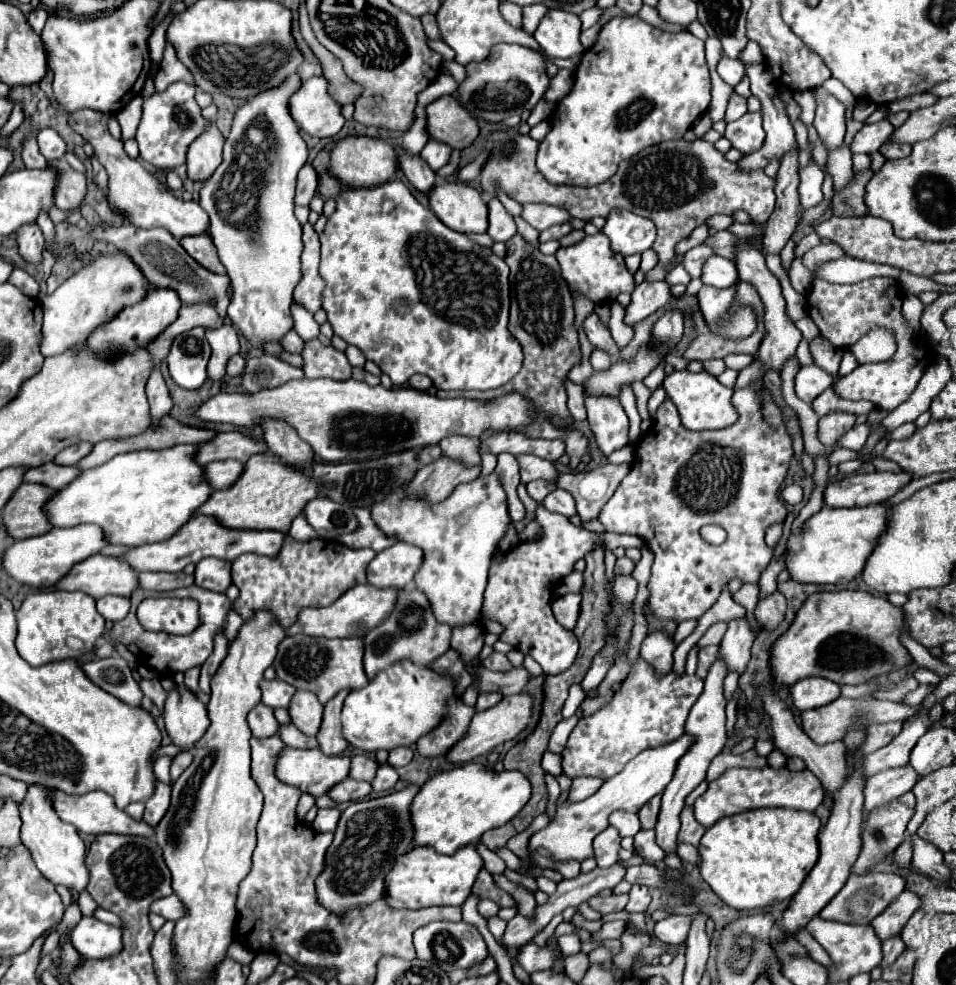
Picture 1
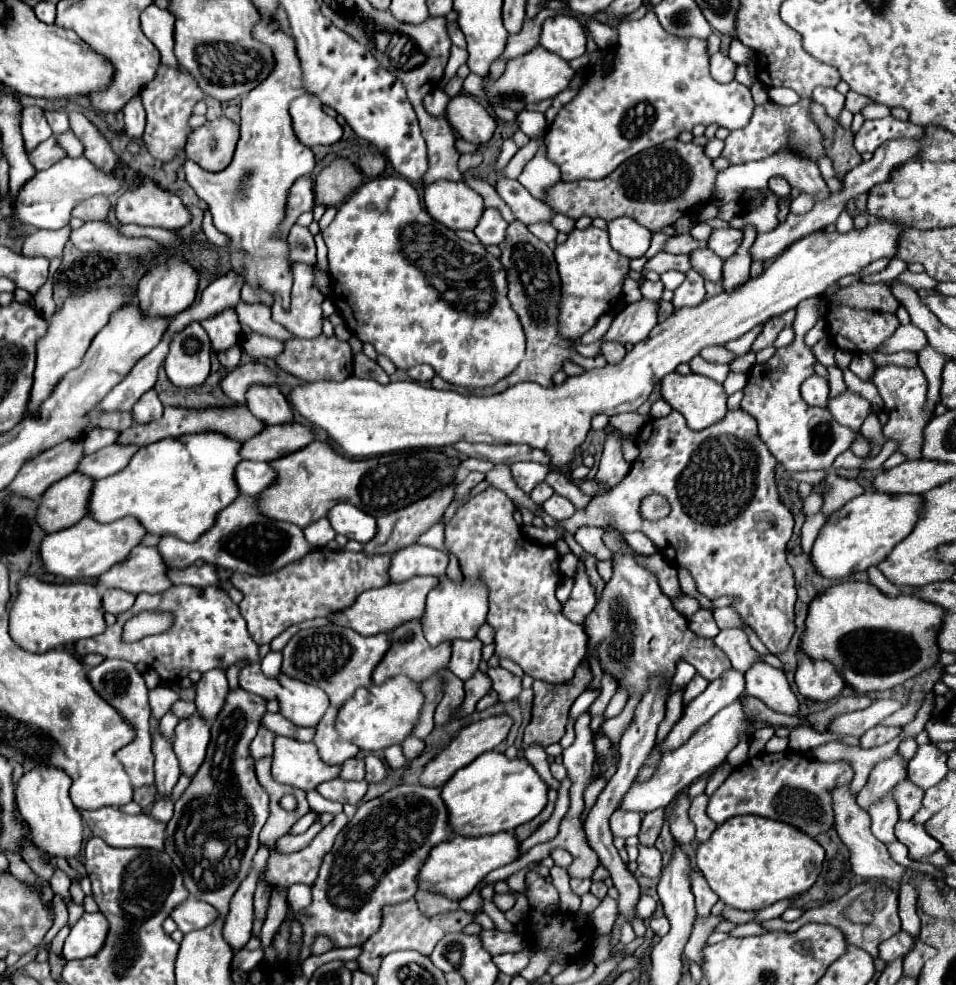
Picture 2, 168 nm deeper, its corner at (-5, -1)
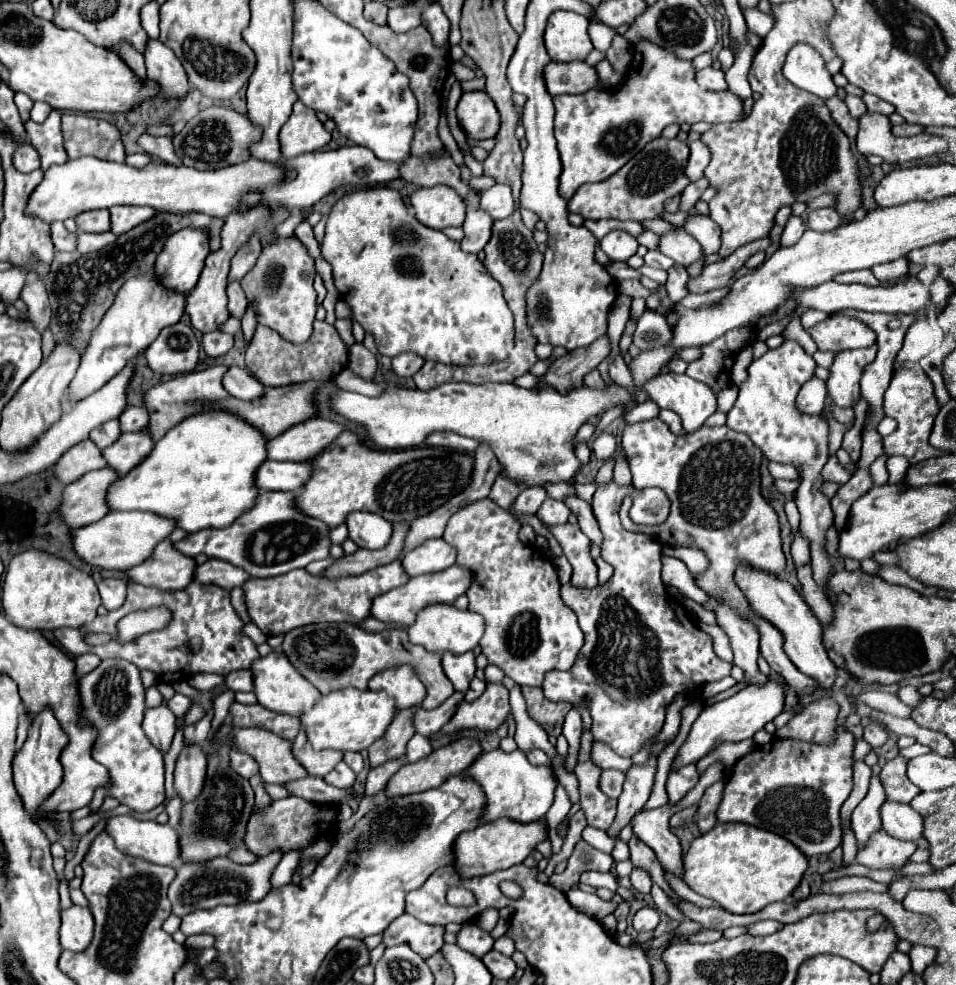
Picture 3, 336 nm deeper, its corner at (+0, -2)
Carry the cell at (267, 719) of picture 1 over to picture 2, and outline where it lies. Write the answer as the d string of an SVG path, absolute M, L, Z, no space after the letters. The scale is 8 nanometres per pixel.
M261 727L257 737L251 743L253 759L261 759L261 757L267 757L267 755L273 755L273 741L275 741L275 733L267 731L267 727Z

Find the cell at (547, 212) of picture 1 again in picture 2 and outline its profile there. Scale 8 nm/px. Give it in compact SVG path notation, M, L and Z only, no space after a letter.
M499 179L495 189L501 195L501 199L511 207L517 221L521 221L525 225L551 221L553 211L543 201L535 199L519 181Z

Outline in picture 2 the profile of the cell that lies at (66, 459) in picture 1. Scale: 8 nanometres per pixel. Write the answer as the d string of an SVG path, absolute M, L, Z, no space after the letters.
M95 429L95 431L91 431L91 433L85 437L85 441L83 441L83 451L85 451L85 455L91 455L91 453L95 453L95 451L107 447L107 445L113 445L113 443L117 441L117 437L119 437L119 435L117 435L115 431Z

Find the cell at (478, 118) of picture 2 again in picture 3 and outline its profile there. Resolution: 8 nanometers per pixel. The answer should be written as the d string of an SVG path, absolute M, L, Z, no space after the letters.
M482 90L464 92L458 102L458 122L468 138L486 140L494 138L500 128L500 116L496 104Z

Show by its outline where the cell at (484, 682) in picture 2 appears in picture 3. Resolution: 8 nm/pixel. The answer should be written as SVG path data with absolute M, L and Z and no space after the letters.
M454 692L442 706L434 708L434 710L424 710L424 708L418 708L412 716L412 724L416 728L416 734L422 734L426 738L430 738L432 734L436 734L454 714L458 702L464 700L464 694L460 692Z

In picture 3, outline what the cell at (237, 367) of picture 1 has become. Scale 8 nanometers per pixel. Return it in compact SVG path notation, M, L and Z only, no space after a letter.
M214 330L210 334L204 334L202 338L202 348L212 358L224 356L232 348L232 344L234 344L234 338L230 334L224 334L222 330Z

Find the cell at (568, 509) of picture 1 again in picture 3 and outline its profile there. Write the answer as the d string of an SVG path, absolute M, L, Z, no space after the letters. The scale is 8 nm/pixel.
M546 498L536 516L538 516L546 526L566 524L566 522L568 522L568 516L570 516L570 508L568 508L564 502L560 502L560 500Z

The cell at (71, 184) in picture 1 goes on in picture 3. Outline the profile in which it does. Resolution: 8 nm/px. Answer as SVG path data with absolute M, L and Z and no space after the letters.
M90 210L76 216L78 232L106 232L110 230L108 210Z

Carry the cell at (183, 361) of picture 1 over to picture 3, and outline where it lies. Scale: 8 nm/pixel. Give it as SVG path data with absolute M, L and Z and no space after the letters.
M172 324L160 332L160 336L146 348L144 356L148 366L160 374L182 374L192 372L198 364L200 344L196 340L194 330L184 324Z

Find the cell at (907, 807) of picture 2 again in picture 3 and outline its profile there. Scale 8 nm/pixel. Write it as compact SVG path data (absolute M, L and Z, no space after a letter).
M896 756L894 760L886 762L880 772L880 782L884 786L886 798L892 802L908 804L916 794L920 794L920 790L906 776L906 764L908 762L902 756Z

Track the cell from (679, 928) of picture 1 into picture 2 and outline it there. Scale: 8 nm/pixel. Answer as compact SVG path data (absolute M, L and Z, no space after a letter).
M665 915L653 917L649 925L651 925L653 933L655 933L655 935L659 935L659 937L663 937L663 935L667 935L667 933L669 933L669 919L667 919Z

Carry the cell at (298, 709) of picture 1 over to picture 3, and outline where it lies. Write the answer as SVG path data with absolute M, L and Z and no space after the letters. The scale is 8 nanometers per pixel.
M272 650L268 656L254 660L250 672L254 676L254 694L258 698L258 704L266 706L268 710L300 716L320 698L320 692L290 664L290 660L286 660L286 654L282 650Z

